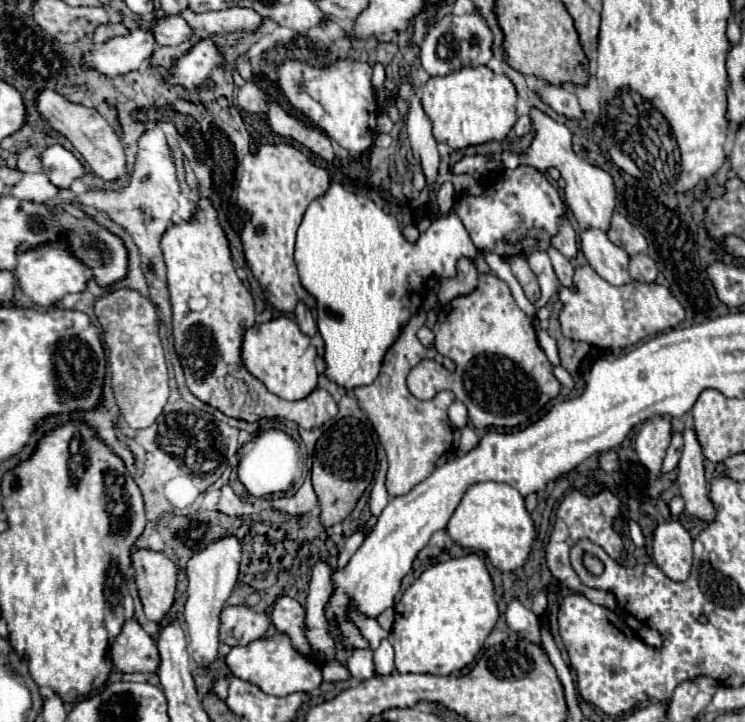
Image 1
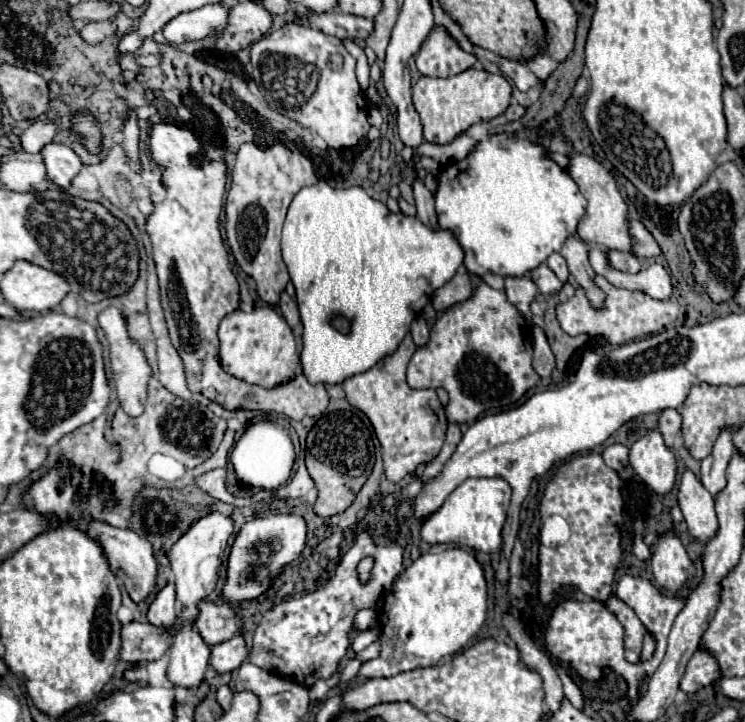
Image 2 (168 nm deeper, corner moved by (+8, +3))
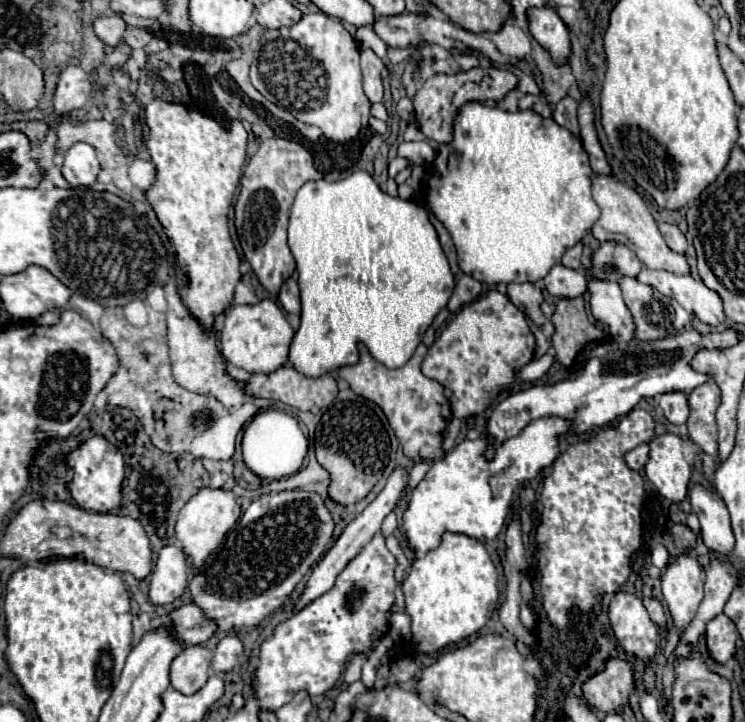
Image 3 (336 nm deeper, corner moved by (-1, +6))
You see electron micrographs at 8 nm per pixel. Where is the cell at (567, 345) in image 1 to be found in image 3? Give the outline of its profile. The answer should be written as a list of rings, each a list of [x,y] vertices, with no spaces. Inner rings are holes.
[[[582,297],[560,299],[556,303],[552,323],[556,327],[552,347],[556,351],[556,361],[562,367],[570,368],[574,364],[574,357],[577,358],[578,351],[584,349],[586,343],[601,343],[600,339],[604,339],[604,331],[590,323]]]

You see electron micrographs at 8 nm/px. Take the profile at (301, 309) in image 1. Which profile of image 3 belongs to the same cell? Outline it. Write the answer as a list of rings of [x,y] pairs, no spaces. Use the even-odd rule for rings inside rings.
[[[294,277],[286,279],[284,285],[278,291],[278,303],[284,307],[286,313],[294,313],[300,315],[300,291],[298,291],[298,283]]]

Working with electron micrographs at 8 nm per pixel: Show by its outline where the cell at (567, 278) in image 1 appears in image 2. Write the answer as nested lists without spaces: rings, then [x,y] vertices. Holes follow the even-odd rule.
[[[553,252],[549,258],[547,258],[547,262],[545,262],[555,274],[557,274],[557,278],[561,280],[561,282],[567,282],[567,276],[569,276],[569,270],[567,270],[567,264],[565,264],[565,260],[557,254],[557,252]]]

